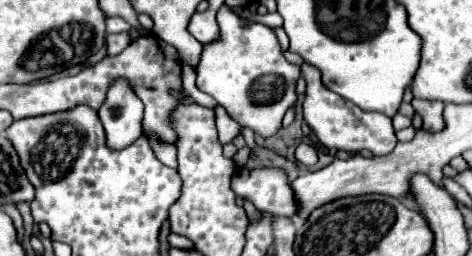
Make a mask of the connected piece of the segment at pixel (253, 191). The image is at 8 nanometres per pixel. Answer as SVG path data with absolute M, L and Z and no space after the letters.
M238 168L232 176L232 190L240 198L250 198L262 212L288 218L296 216L296 196L292 196L284 168Z

